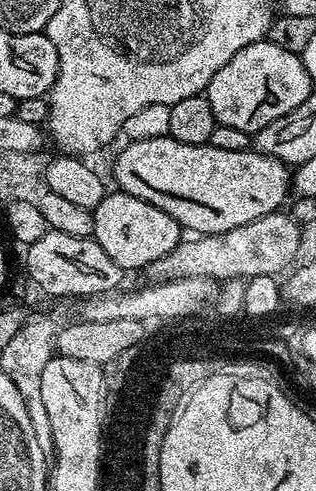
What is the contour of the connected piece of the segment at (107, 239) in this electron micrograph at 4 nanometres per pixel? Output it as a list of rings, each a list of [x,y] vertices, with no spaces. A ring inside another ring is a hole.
[[[122,191],[108,192],[93,211],[95,236],[93,240],[125,271],[146,270],[157,259],[169,255],[181,240],[181,226],[165,211],[153,207],[145,199],[137,199]]]

